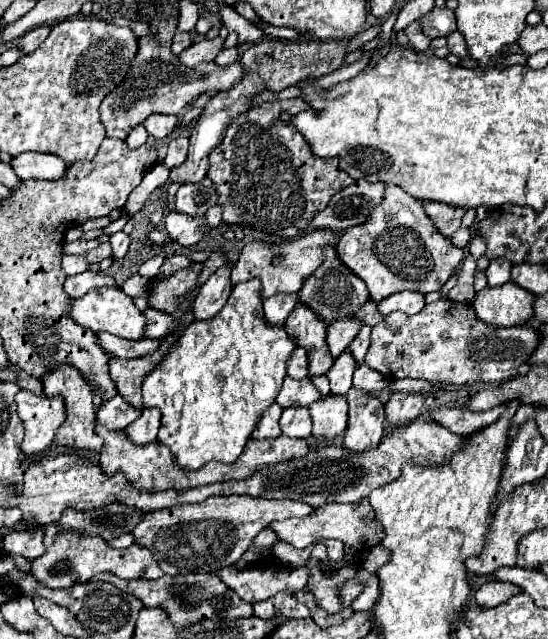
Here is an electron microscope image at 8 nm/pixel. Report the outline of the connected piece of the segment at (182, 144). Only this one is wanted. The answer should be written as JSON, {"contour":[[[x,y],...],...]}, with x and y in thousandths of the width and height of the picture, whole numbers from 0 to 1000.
{"contour":[[[339,213],[310,219],[307,235],[303,235],[303,247],[299,247],[303,263],[314,263],[314,260],[325,260],[328,254],[336,254],[339,250],[339,238],[343,238],[343,216]]]}

